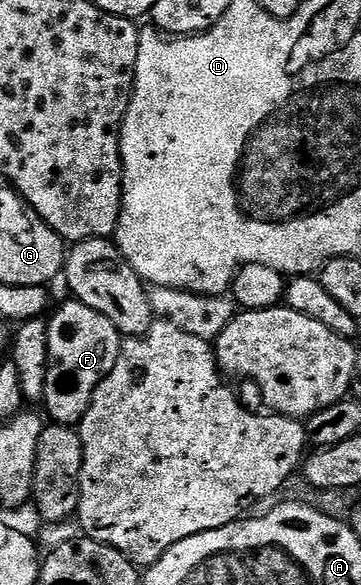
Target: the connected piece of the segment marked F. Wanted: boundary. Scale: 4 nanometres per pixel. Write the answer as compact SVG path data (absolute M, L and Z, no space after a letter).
M68 300L48 320L50 365L47 367L43 405L47 407L48 418L51 417L50 420L58 426L76 426L83 419L96 389L117 363L123 340L123 336L109 321L109 317L105 317L104 314L98 313L79 300Z

